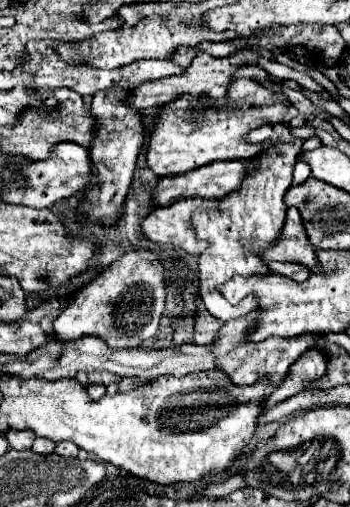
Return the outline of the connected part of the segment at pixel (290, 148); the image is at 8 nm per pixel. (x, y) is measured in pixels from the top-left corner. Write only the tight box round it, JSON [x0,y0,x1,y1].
[195,125,301,323]

